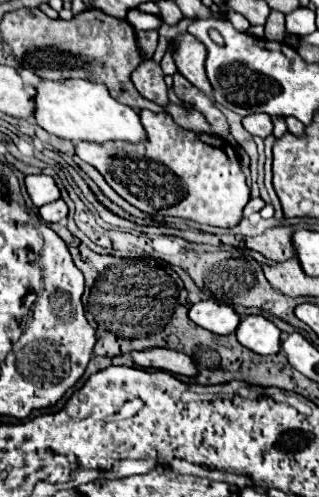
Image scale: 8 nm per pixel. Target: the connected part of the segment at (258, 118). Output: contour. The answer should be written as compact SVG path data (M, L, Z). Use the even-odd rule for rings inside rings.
M251 114L251 116L245 116L243 118L243 126L245 126L245 130L249 134L261 136L261 138L267 138L273 132L273 122L271 122L269 114Z

